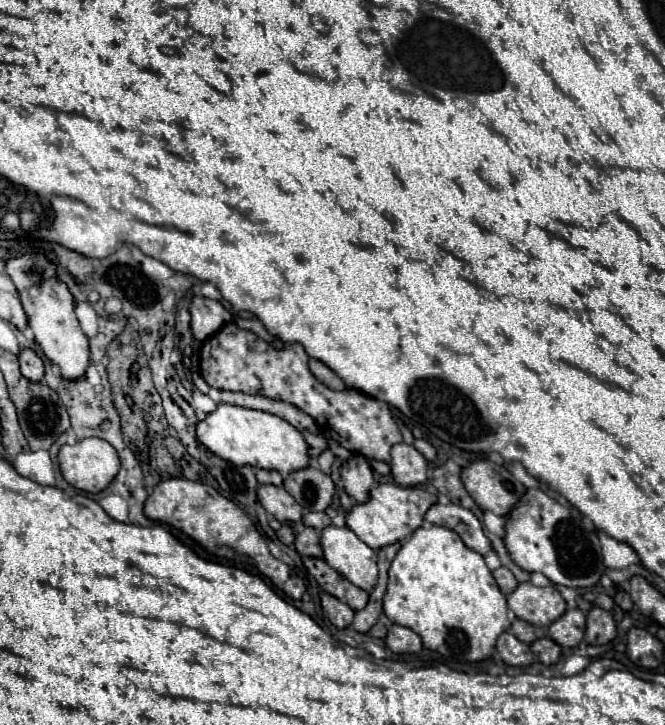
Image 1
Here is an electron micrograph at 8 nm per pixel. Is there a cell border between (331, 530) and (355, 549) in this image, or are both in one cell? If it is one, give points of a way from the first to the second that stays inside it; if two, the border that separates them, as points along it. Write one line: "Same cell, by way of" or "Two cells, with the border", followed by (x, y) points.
Same cell, by way of (354, 550)

